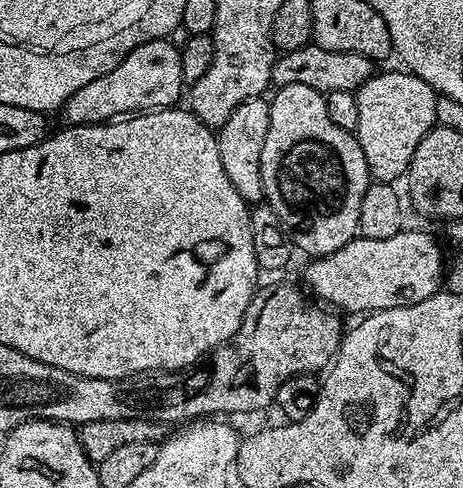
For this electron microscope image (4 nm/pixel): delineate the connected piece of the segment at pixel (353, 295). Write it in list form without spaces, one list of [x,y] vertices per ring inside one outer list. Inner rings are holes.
[[[403,229],[383,239],[355,237],[336,253],[319,255],[307,263],[305,286],[314,290],[323,304],[339,312],[369,313],[416,305],[444,287],[442,247],[426,231]]]

